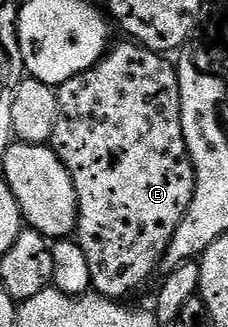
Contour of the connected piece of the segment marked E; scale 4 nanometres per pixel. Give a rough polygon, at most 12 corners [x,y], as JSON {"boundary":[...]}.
{"boundary":[[116,43],[58,85],[92,289],[143,288],[195,193],[179,74]]}

